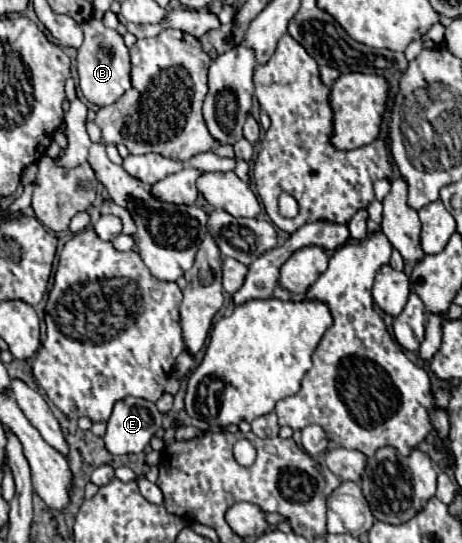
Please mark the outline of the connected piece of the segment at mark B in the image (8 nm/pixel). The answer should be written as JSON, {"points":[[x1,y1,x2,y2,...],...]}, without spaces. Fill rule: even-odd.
{"points":[[91,18,83,24,85,40,77,50,77,72,79,72,79,88,85,100,95,106,107,106,117,102,125,90,131,88,129,80,129,50,117,30,105,28,97,18]]}

